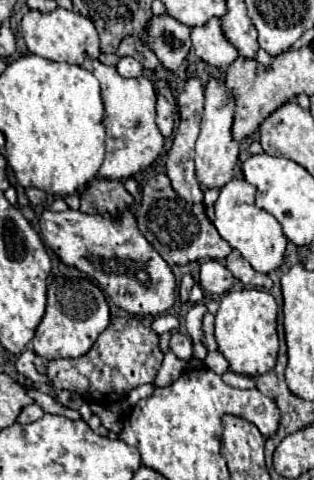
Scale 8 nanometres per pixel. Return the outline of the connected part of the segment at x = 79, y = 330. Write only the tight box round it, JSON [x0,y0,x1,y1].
[31,277,111,359]

